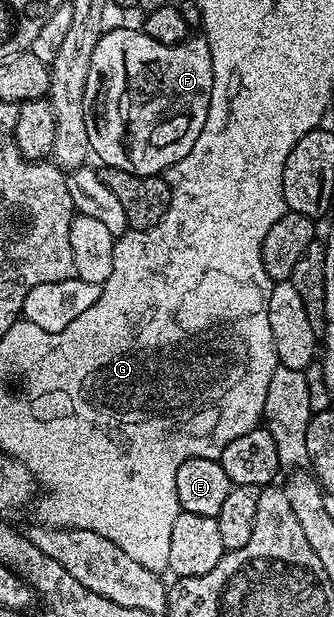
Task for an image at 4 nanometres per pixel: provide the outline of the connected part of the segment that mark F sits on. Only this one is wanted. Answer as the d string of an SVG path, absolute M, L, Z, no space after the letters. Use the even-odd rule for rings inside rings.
M112 29L100 34L98 45L94 47L94 53L90 55L90 71L86 75L86 91L84 92L84 113L88 116L88 134L90 135L89 150L100 160L100 163L109 165L122 171L130 171L134 175L154 177L163 174L174 163L186 159L190 155L190 147L198 139L198 135L204 130L206 115L210 107L210 95L214 83L214 71L212 70L212 56L207 40L200 35L189 36L183 45L169 45L167 47L150 47L148 36L142 31L131 33L128 29Z

